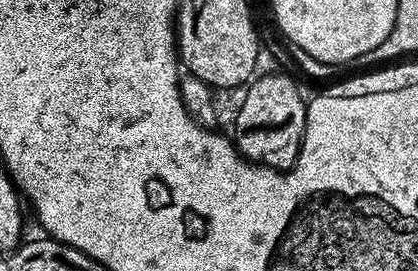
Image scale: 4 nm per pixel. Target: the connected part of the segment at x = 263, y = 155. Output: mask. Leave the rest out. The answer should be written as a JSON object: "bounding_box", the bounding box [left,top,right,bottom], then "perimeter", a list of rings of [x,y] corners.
{"bounding_box":[232,73,308,170],"perimeter":[[[259,73],[245,87],[246,95],[234,118],[232,141],[239,154],[250,162],[271,166],[273,170],[289,170],[302,152],[308,102],[305,97],[302,99],[303,87],[289,74],[273,73]]]}

